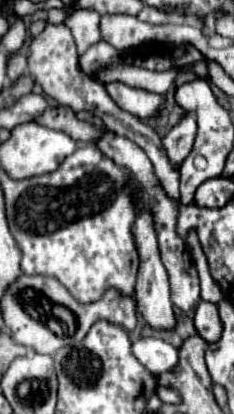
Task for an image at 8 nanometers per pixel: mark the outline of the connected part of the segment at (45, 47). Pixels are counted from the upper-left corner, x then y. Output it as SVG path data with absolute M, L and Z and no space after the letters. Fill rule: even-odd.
M46 24L46 28L42 30L42 34L38 34L36 38L32 38L30 42L30 56L28 56L28 70L30 74L36 78L36 82L44 88L44 92L54 98L58 104L62 106L70 106L74 112L78 110L88 110L92 114L96 114L104 126L108 130L112 130L118 136L130 138L132 142L136 142L146 156L152 160L154 164L154 172L158 176L158 180L162 182L162 188L166 190L168 198L174 198L174 202L180 202L180 190L178 190L178 178L180 172L168 162L164 148L160 144L160 136L156 134L154 128L150 128L148 124L144 124L140 118L134 118L132 114L128 114L126 110L122 110L108 94L102 82L98 82L94 76L86 74L80 64L78 64L78 50L76 50L76 42L72 32L66 26L52 26Z

